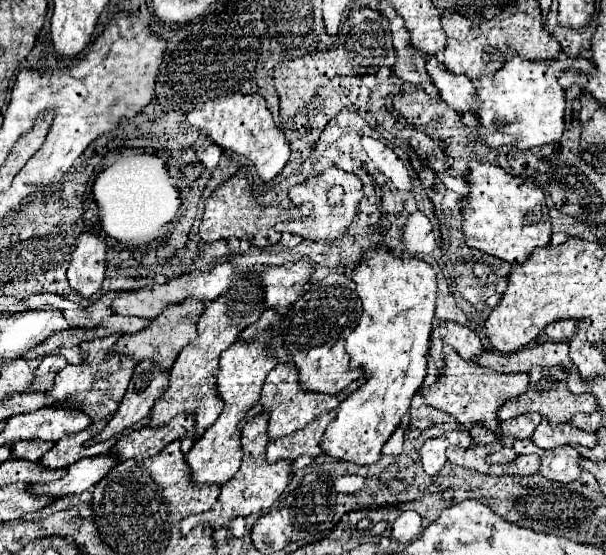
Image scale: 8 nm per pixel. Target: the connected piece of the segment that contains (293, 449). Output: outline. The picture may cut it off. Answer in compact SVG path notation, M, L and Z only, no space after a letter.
M335 412L323 414L321 418L315 418L311 424L297 430L295 434L283 436L279 440L271 440L267 444L267 452L265 452L267 462L273 462L273 464L279 462L279 460L293 462L299 456L309 456L309 458L321 456L323 434L325 434L327 424L333 420L333 416L335 416Z

